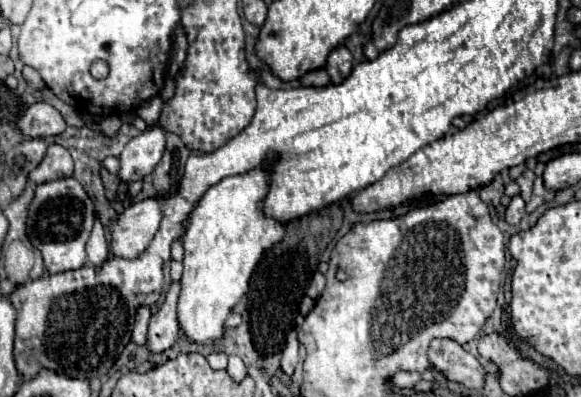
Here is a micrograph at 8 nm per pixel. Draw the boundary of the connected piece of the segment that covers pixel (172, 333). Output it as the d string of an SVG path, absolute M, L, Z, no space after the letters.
M172 283L172 287L166 293L164 303L150 317L146 347L152 353L164 353L166 349L174 347L174 343L182 337L182 331L180 331L180 325L178 325L178 319L176 319L178 291L180 291L180 285Z

